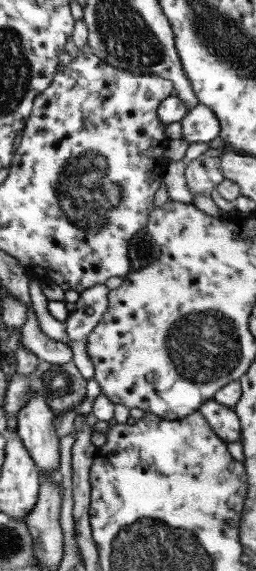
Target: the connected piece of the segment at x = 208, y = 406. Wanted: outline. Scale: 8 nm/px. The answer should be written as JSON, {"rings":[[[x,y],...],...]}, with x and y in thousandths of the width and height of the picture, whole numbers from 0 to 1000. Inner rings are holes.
{"rings":[[[813,699],[770,718],[789,725],[836,760],[879,776],[938,774],[934,736],[910,716],[852,708],[836,699]]]}

